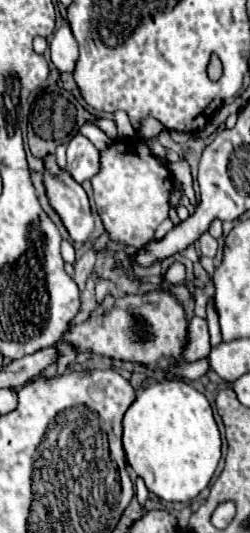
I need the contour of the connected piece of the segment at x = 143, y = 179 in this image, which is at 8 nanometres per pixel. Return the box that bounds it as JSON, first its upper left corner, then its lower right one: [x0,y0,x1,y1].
[92,140,172,248]

